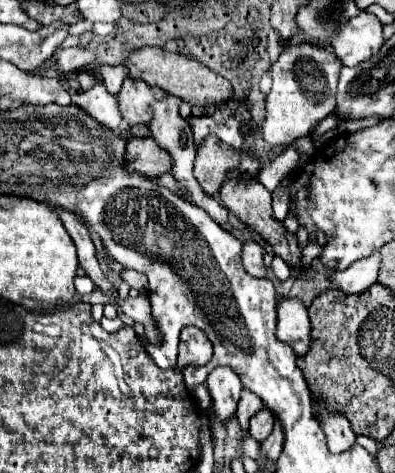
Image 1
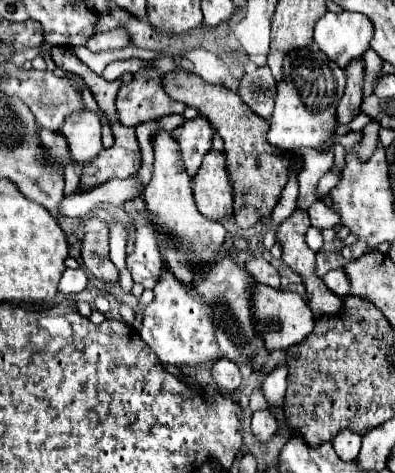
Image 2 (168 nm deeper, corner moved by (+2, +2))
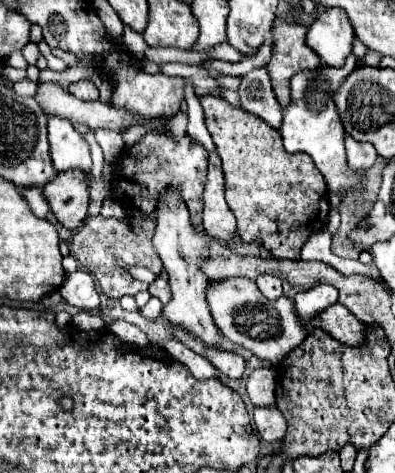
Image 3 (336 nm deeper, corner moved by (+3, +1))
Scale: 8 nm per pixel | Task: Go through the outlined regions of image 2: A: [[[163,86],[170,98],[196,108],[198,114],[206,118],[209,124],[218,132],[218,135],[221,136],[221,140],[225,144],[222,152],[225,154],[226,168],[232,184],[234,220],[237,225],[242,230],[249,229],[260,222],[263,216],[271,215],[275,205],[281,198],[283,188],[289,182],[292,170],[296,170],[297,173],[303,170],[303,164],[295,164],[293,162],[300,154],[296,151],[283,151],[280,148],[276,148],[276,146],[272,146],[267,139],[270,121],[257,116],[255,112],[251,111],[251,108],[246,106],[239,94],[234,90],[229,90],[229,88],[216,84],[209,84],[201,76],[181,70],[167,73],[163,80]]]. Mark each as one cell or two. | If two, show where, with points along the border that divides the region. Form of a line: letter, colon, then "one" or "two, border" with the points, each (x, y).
A: one

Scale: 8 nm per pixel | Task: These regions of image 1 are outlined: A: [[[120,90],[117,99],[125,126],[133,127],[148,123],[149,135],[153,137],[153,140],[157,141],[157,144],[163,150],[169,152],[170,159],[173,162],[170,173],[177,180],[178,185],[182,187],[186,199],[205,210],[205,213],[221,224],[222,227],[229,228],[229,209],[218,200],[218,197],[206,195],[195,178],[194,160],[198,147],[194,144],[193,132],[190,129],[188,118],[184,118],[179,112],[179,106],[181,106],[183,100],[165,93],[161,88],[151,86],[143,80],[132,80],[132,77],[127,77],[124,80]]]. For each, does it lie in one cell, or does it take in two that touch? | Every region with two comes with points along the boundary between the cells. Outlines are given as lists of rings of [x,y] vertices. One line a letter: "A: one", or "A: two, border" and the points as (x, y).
A: two, border (166, 93), (161, 99), (156, 100), (151, 105), (151, 117), (147, 122)

